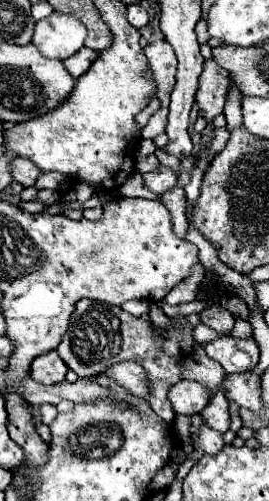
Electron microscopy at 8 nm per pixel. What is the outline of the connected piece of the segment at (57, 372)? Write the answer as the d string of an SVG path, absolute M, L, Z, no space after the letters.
M56 350L38 356L38 358L32 362L32 368L30 368L30 376L32 376L36 382L44 384L44 386L62 382L64 376L66 376L66 372L68 372L68 366L62 362L62 358L58 356Z

